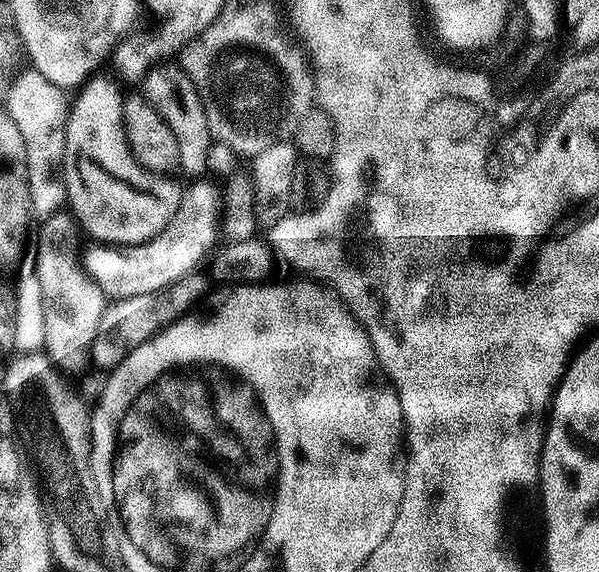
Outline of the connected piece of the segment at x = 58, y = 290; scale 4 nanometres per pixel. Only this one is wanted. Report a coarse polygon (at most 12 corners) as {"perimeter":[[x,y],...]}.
{"perimeter":[[75,214],[39,223],[43,349],[65,375],[92,357],[109,299]]}

